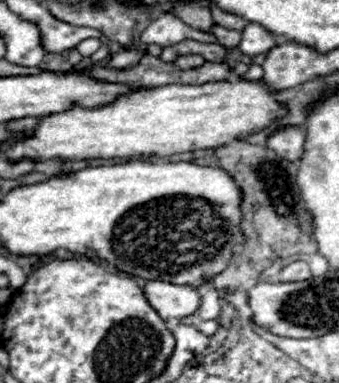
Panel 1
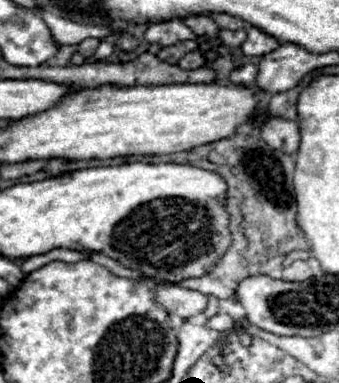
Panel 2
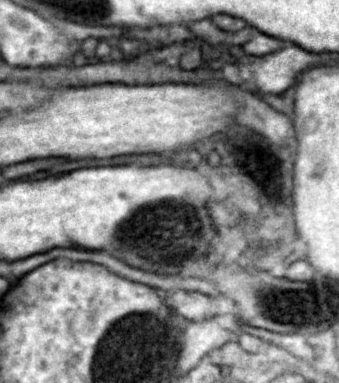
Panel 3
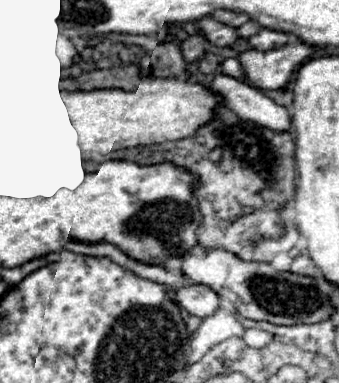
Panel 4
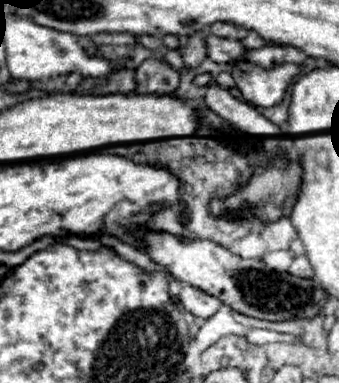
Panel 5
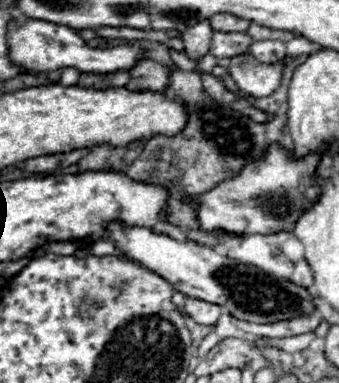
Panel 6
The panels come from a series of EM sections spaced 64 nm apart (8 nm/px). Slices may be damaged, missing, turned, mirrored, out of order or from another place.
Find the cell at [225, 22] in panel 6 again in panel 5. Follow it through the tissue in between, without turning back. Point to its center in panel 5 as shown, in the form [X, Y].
[225, 30]

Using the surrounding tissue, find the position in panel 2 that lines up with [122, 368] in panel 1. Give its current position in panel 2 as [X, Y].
[122, 368]

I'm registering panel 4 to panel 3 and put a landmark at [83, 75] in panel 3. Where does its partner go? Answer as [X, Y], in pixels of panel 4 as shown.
[81, 81]

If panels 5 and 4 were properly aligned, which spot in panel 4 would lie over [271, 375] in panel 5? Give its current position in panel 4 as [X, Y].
[273, 374]

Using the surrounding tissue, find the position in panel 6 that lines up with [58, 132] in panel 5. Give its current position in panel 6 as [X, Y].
[58, 121]

